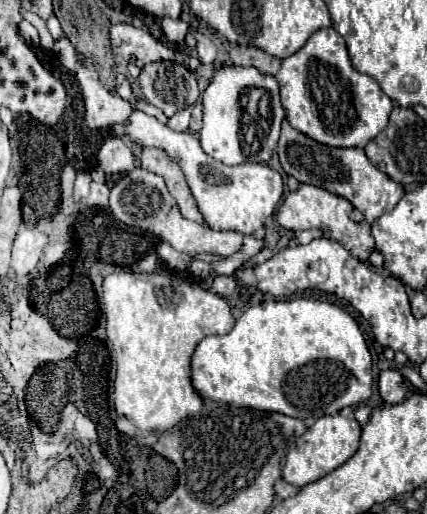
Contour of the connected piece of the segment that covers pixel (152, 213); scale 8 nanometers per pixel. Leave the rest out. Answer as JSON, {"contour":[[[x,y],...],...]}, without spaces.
{"contour":[[[134,167],[132,171],[128,171],[122,179],[118,179],[112,185],[110,211],[120,223],[138,227],[142,231],[150,231],[150,233],[158,235],[160,239],[168,241],[174,249],[188,253],[190,257],[206,253],[206,251],[216,251],[216,253],[228,257],[234,251],[238,251],[240,243],[242,243],[242,235],[236,231],[212,231],[208,225],[200,225],[200,223],[184,219],[180,215],[176,199],[168,191],[164,179],[142,167]]]}

